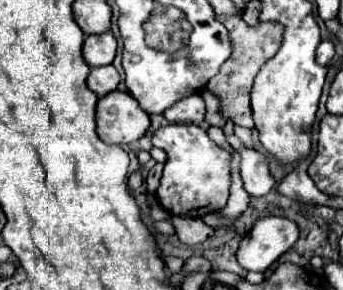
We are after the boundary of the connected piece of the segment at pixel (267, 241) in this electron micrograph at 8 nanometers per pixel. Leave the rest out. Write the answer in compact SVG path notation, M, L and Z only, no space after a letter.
M263 216L255 220L253 234L243 236L237 248L237 262L245 270L265 272L299 238L299 228L289 218Z

